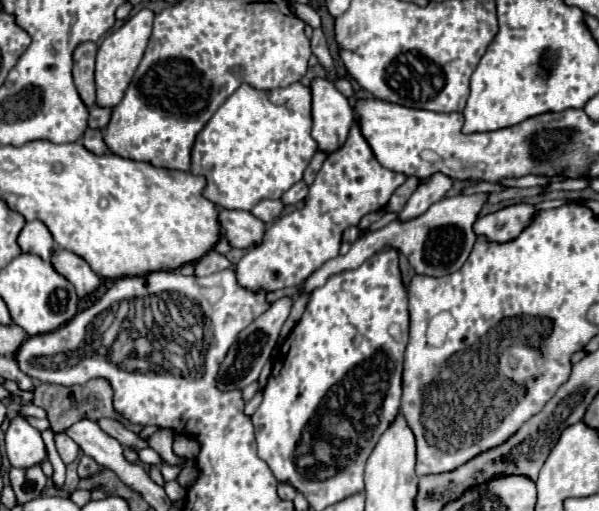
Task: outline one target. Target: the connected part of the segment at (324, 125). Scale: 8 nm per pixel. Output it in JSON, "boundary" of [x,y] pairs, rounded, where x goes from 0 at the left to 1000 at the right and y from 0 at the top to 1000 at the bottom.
{"boundary":[[[543,153],[519,157],[519,223],[523,254],[519,266],[533,282],[533,294],[556,297],[573,286],[583,250],[593,235],[583,196]]]}

